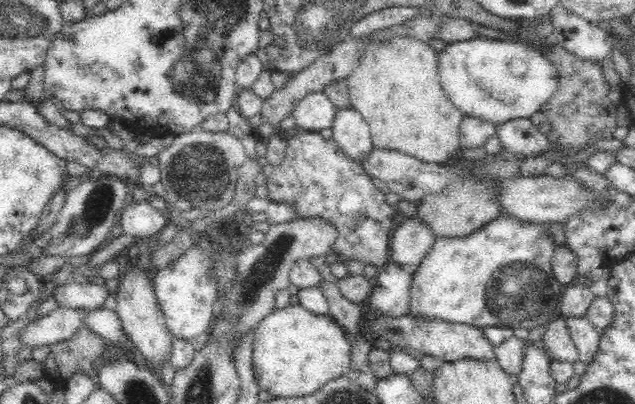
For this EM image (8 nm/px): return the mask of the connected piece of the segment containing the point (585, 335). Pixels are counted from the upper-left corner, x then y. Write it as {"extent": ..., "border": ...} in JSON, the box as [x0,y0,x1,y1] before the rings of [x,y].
{"extent":[565,317,602,364],"border":[[[565,317],[567,329],[578,350],[578,359],[591,364],[599,350],[602,333],[585,317]]]}

